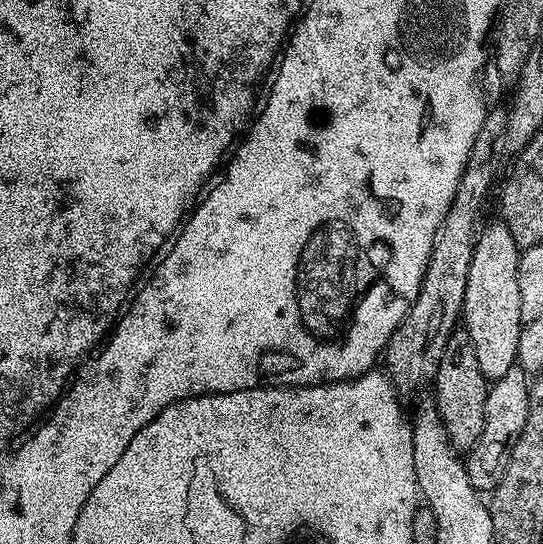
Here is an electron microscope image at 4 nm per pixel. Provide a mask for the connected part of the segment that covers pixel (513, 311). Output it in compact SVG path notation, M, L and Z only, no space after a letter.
M495 220L485 226L475 239L461 322L473 340L473 352L477 352L481 372L488 380L494 380L517 366L517 344L525 325L521 320L521 291L517 289L521 247L515 243L513 232L509 232L503 221Z

